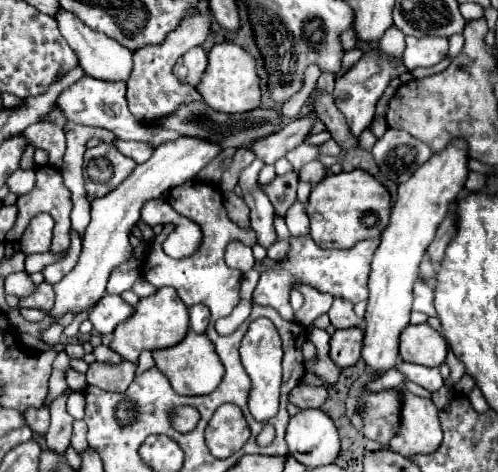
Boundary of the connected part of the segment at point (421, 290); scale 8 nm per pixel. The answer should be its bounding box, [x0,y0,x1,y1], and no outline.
[412,280,436,316]

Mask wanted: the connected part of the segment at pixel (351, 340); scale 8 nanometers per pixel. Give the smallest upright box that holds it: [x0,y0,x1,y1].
[330,328,364,368]

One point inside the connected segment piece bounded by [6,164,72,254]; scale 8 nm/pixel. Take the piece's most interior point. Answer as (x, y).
(50, 195)

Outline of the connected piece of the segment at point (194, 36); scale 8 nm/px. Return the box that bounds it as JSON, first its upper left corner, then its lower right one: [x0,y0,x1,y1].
[126,12,212,124]

